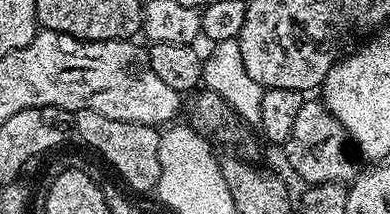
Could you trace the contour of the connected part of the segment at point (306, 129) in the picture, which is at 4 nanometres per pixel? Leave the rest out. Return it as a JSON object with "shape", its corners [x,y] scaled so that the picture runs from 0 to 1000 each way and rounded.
{"shape":[[[815,463],[777,467],[769,523],[759,537],[759,575],[749,589],[749,621],[733,654],[728,710],[736,762],[785,841],[787,869],[854,846],[895,855],[923,804],[923,776],[897,738],[900,701],[892,692],[887,603]]]}

